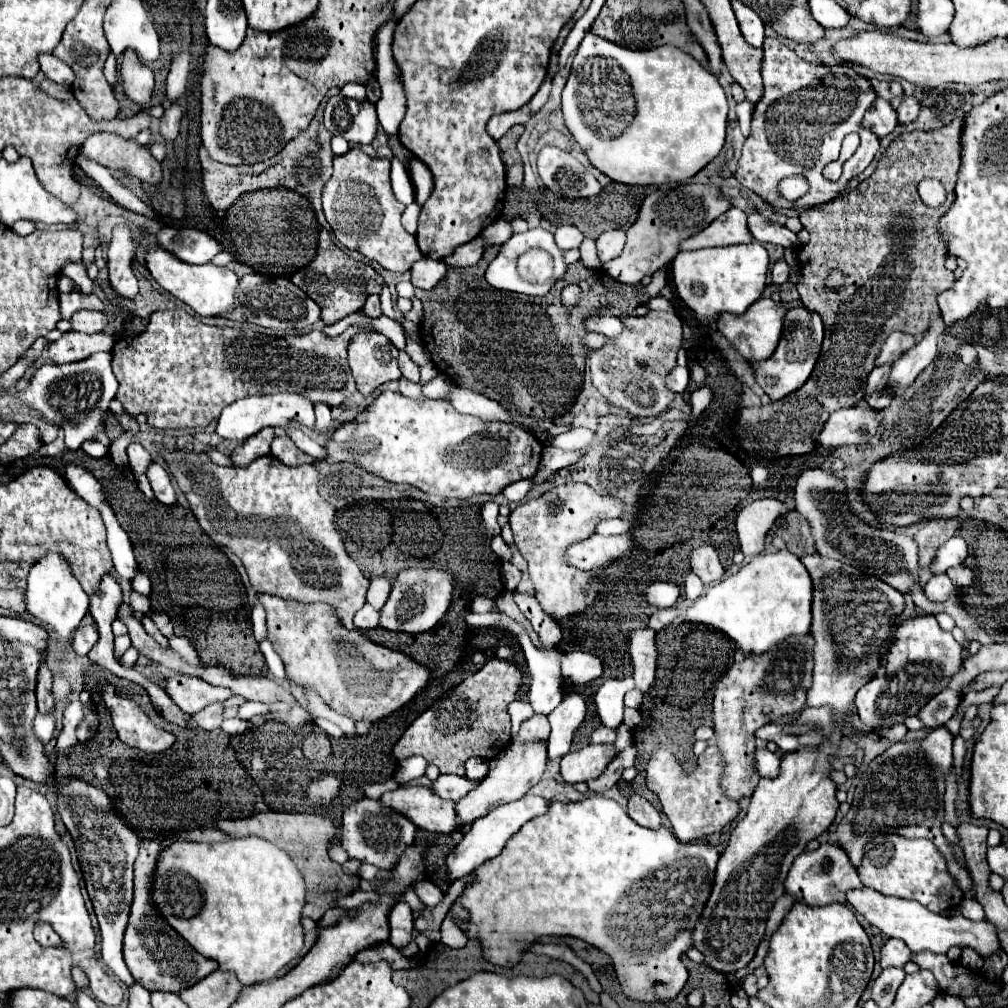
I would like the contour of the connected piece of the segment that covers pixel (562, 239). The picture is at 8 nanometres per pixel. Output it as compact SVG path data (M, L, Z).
M569 223L560 224L556 229L554 236L556 243L558 243L558 247L564 249L564 251L576 249L576 247L582 243L582 239L584 239L582 231Z

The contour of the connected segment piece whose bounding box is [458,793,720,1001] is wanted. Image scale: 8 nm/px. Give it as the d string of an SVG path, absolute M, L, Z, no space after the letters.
M592 793L576 803L550 803L548 811L544 815L528 821L522 827L522 831L516 833L506 843L504 851L498 857L488 859L486 863L480 865L480 869L476 869L476 881L472 885L468 885L466 891L458 897L458 903L470 911L468 923L460 923L460 925L468 933L468 937L476 937L482 941L484 957L490 963L502 965L502 967L518 963L524 947L542 935L570 935L570 937L582 939L582 941L598 947L606 955L610 955L610 959L614 963L614 971L616 971L620 987L622 987L622 993L626 997L636 999L636 1001L668 1001L668 999L676 997L682 991L684 983L688 981L688 971L682 965L680 955L686 953L690 947L694 947L692 933L694 933L694 927L696 927L696 923L698 923L698 919L708 903L718 857L720 855L718 855L716 847L712 847L712 845L702 845L702 843L682 845L682 843L678 843L678 839L666 827L658 827L656 831L652 831L648 827L640 827L614 799L608 799L608 797L598 795L598 793Z

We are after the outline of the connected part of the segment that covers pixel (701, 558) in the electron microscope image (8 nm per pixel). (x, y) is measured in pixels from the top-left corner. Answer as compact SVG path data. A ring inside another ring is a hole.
M702 545L690 555L690 569L702 579L702 583L718 583L724 575L724 567L718 561L716 549L712 545Z

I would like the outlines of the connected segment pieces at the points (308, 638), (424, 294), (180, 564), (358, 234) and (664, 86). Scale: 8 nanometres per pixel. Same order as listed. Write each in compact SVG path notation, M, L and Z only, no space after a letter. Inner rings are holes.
M258 595L258 599L266 607L268 635L276 641L276 651L286 665L286 677L302 689L316 691L324 699L324 703L336 713L352 715L356 721L382 719L412 701L414 695L418 695L430 681L430 669L414 661L410 655L378 645L364 637L358 629L344 629L340 619L336 619L336 609L328 603L302 605L298 601L286 601L272 595Z
M490 245L476 265L448 267L446 277L436 287L418 291L418 299L424 305L420 339L434 365L456 385L474 389L500 403L516 405L530 417L556 419L572 407L582 389L584 361L590 353L582 343L588 333L584 327L588 315L610 309L620 317L628 309L642 305L648 297L640 295L634 285L622 285L610 275L590 271L582 261L576 261L546 297L512 301L512 295L494 291L484 281L484 271L498 251L500 245ZM570 283L584 289L584 299L580 299L574 311L566 313L560 303L560 291Z
M66 451L64 457L68 463L82 465L104 485L106 499L132 541L138 569L152 577L152 611L170 617L174 623L174 635L190 639L204 665L228 667L232 675L266 677L268 669L264 655L250 629L250 603L242 579L224 551L212 547L216 543L202 533L194 515L182 505L168 507L160 501L148 499L134 483L130 467L114 465L110 455L92 459L78 451Z
M350 149L346 155L334 157L334 173L324 185L322 205L336 239L344 247L360 251L364 257L380 263L384 269L404 273L414 261L422 259L416 237L400 223L404 205L394 199L388 159L372 159L360 149Z
M672 45L648 51L576 51L572 67L580 67L580 63L592 59L592 55L608 55L608 59L616 59L616 63L632 75L636 123L624 127L620 139L616 139L616 135L612 135L612 139L596 139L596 135L584 127L580 111L576 111L576 71L570 73L562 91L562 113L566 127L582 145L592 165L612 181L626 185L684 183L722 151L728 123L726 93L718 79L688 53Z

